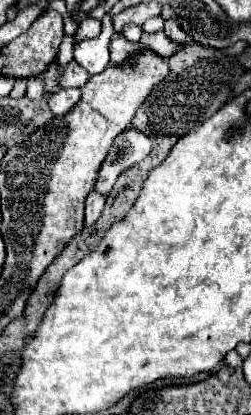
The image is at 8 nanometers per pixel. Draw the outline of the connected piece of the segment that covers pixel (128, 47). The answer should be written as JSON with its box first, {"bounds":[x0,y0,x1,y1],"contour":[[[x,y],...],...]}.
{"bounds":[109,33,141,65],"contour":[[[115,33],[115,35],[111,37],[111,43],[109,43],[109,51],[111,51],[111,63],[119,65],[119,63],[127,61],[127,57],[135,55],[135,53],[139,51],[139,47],[141,47],[139,43],[131,43],[131,41],[127,41],[123,35]]]}

